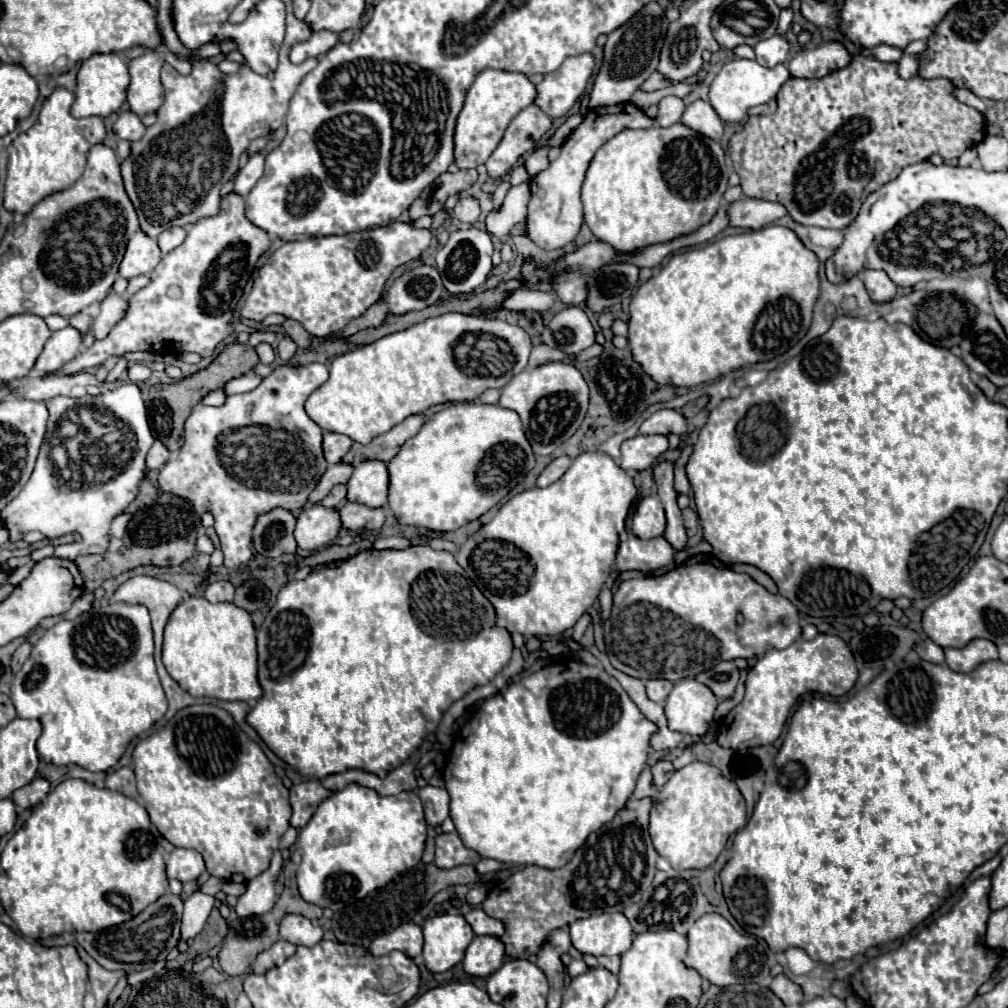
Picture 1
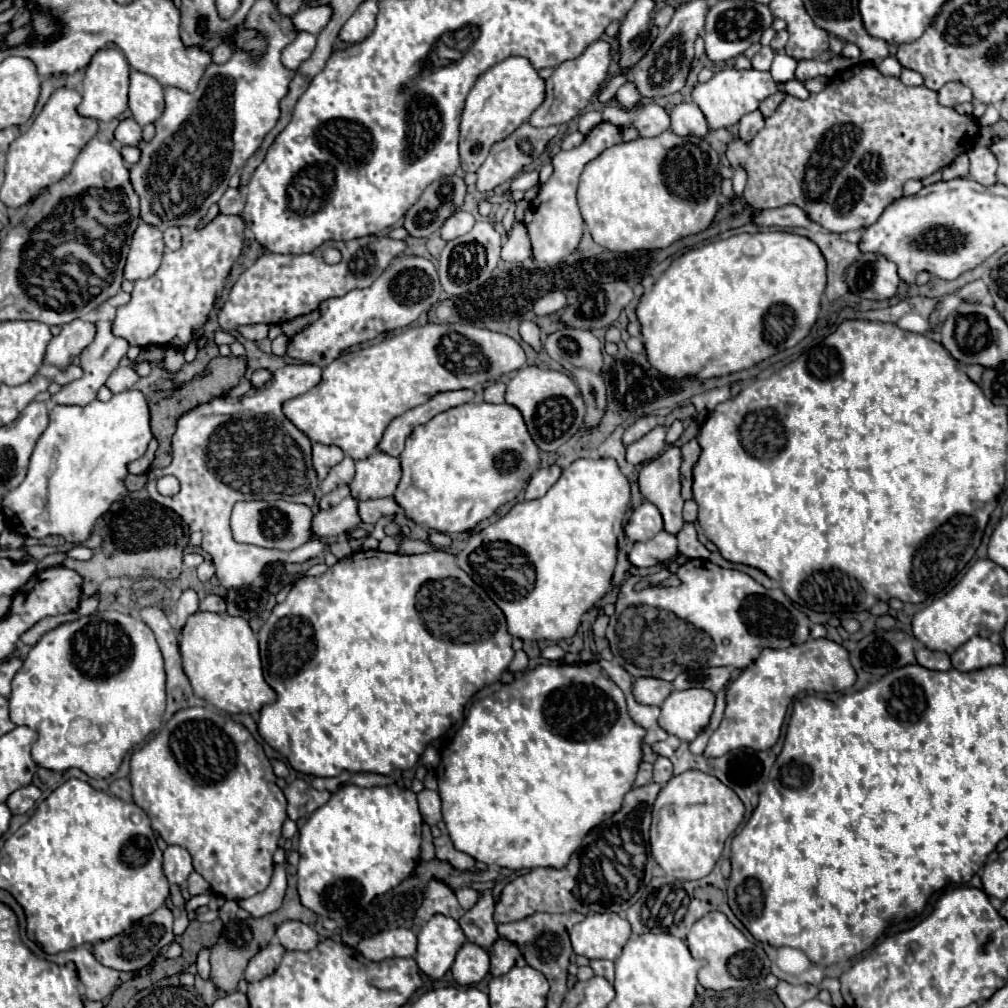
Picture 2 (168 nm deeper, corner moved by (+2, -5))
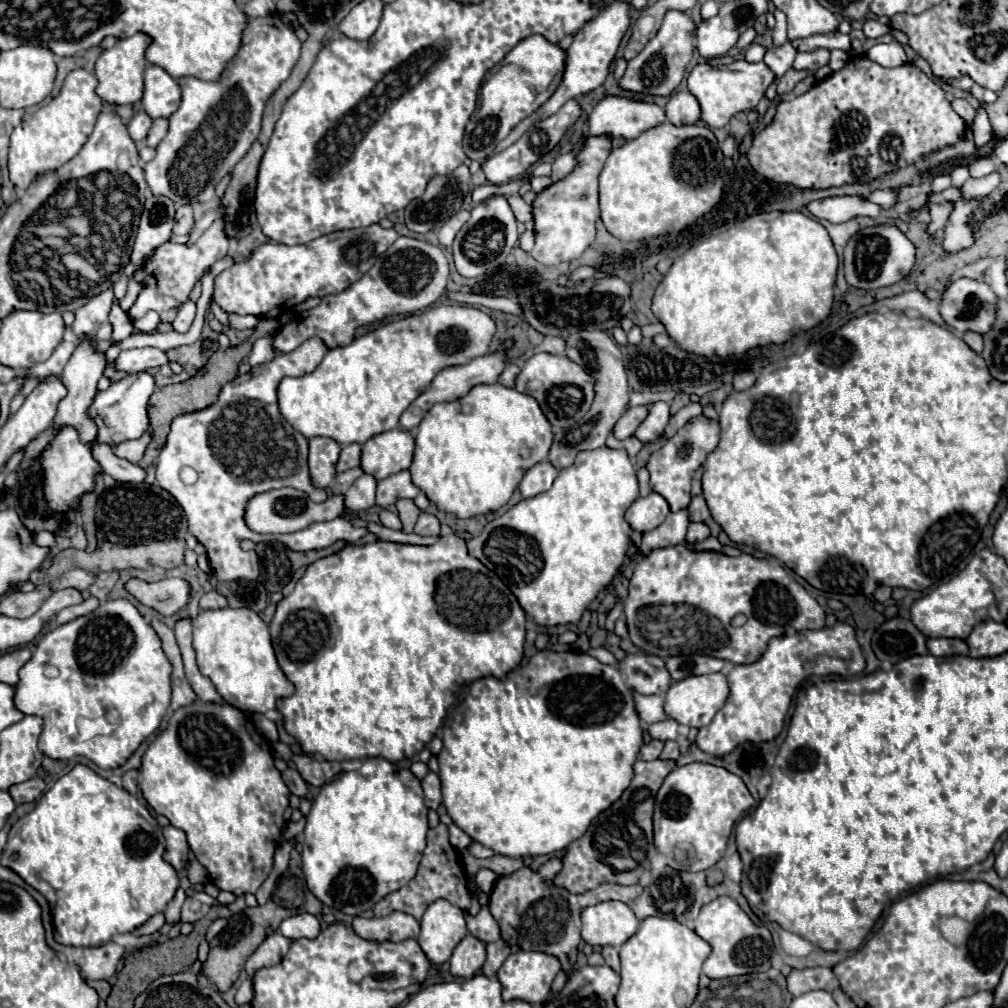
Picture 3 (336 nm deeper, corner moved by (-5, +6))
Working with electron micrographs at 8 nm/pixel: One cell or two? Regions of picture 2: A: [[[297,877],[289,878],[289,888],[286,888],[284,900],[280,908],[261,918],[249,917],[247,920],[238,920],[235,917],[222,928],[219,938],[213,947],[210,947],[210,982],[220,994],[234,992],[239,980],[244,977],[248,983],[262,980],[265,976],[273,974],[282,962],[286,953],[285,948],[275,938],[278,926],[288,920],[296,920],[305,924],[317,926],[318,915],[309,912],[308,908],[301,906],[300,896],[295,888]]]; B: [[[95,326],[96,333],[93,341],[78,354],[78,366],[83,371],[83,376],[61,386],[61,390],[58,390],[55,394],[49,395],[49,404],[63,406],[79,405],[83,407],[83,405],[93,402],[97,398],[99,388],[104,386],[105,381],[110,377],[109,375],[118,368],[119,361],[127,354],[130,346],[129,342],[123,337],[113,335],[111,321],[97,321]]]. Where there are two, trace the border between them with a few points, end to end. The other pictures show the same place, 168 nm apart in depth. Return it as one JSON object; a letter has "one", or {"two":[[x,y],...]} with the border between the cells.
{"A":{"two":[[275,938],[245,966],[244,976]]},"B":"one"}

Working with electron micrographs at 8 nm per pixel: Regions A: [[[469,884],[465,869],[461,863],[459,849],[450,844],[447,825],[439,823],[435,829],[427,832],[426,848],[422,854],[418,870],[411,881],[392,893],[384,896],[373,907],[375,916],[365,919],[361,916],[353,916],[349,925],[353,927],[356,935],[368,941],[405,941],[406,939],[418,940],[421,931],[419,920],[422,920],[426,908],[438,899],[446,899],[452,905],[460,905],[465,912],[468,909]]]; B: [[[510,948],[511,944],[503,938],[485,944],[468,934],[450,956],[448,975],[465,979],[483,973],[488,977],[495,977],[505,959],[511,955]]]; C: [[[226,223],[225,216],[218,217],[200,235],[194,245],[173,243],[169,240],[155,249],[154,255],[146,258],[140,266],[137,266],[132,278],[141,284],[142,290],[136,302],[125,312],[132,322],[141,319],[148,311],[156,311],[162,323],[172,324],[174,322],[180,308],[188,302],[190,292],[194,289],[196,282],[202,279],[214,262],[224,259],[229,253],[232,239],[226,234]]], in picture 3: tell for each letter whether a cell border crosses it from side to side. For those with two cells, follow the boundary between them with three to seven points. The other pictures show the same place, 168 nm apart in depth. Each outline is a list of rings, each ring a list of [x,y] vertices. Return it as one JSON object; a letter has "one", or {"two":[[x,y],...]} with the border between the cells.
{"A":{"two":[[375,916],[383,916],[397,910],[411,914],[418,920]]},"B":{"two":[[486,944],[486,956],[480,967],[481,972]]},"C":"one"}

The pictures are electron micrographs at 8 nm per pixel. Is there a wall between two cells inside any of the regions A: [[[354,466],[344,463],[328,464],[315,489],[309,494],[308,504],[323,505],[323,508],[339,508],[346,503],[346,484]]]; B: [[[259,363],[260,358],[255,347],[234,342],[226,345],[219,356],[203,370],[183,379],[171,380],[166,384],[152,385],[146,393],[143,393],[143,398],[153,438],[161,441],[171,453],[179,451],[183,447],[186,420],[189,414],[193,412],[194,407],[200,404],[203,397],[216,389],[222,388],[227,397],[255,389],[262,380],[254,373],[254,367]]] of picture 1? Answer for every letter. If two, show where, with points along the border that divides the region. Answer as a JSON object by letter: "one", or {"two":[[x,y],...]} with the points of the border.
{"A":{"two":[[345,484],[337,484],[320,502]]},"B":{"two":[[253,370],[231,378],[222,387]]}}

